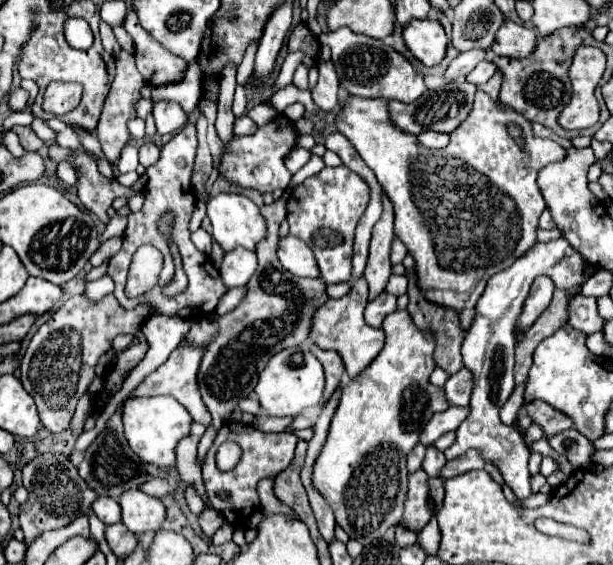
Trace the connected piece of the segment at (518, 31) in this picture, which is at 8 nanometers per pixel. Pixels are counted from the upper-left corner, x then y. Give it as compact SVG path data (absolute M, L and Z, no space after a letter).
M505 21L505 25L501 25L501 29L497 31L491 51L503 57L525 59L535 51L535 45L537 45L537 31L533 27L523 27L513 21Z

